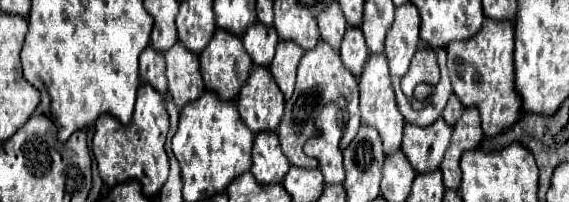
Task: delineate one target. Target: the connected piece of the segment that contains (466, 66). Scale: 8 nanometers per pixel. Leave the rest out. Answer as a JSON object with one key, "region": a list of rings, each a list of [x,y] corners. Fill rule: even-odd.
{"region":[[[485,18],[479,34],[471,40],[451,42],[445,50],[453,92],[463,106],[475,106],[481,112],[485,136],[495,136],[511,128],[521,116],[521,102],[513,86],[513,24]]]}

